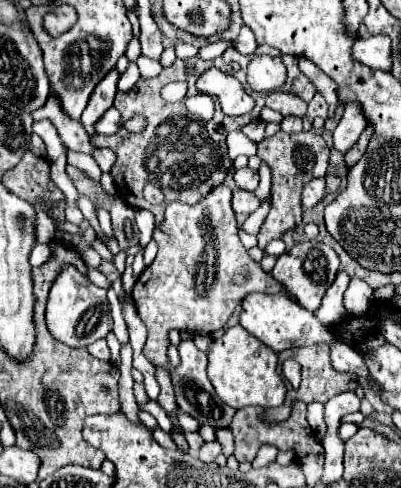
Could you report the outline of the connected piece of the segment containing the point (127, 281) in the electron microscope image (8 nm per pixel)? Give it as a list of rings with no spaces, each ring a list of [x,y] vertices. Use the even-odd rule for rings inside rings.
[[[131,265],[126,267],[126,270],[123,276],[121,277],[121,281],[125,292],[127,293],[128,297],[130,297],[130,301],[134,303],[131,294],[132,294],[132,288],[136,282],[136,279],[133,276],[133,269]]]

